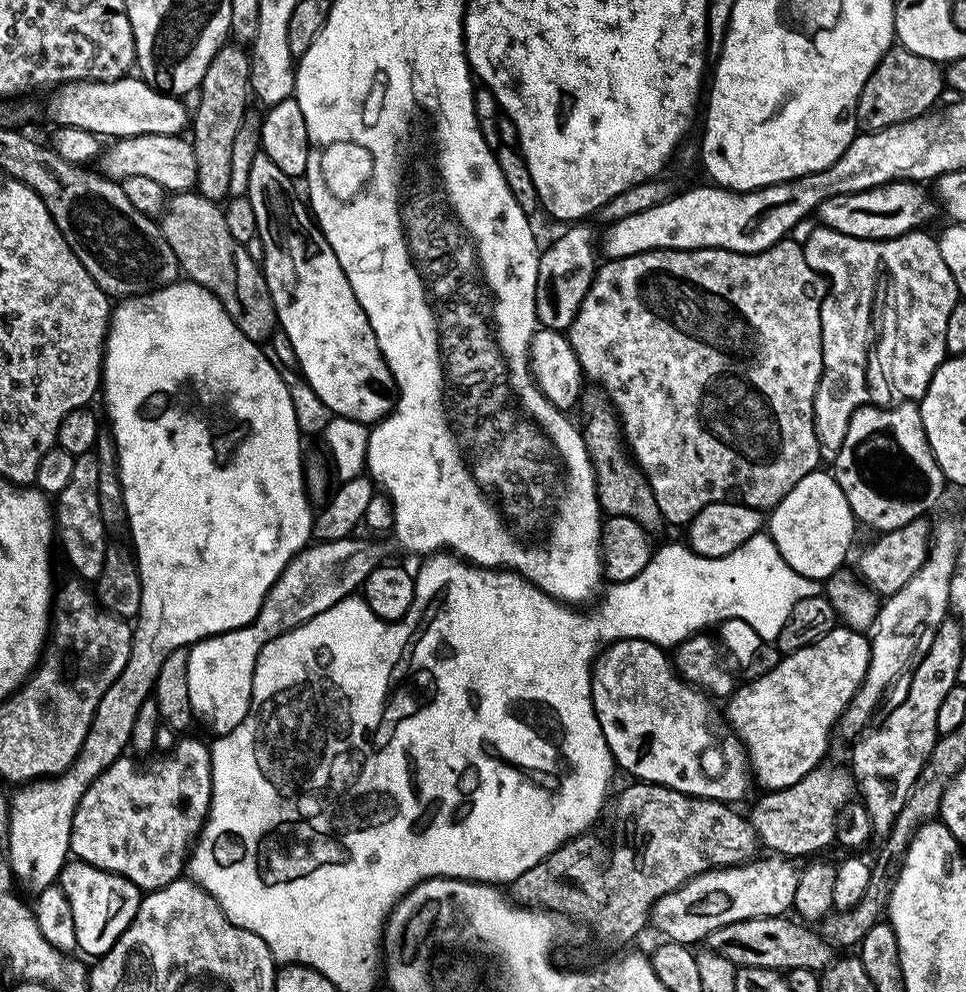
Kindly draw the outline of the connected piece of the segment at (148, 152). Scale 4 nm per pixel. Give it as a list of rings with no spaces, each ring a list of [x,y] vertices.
[[[138,134],[121,136],[103,149],[99,157],[98,172],[109,180],[122,182],[126,178],[151,178],[158,182],[165,193],[175,194],[195,189],[198,162],[194,162],[194,150],[183,135],[167,136],[166,134]]]

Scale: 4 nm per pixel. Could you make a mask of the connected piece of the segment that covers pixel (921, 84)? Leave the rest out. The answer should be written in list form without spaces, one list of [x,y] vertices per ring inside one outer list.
[[[893,46],[878,62],[874,74],[866,78],[866,86],[862,86],[862,94],[856,107],[859,127],[864,130],[875,130],[923,116],[929,110],[935,109],[932,107],[943,92],[946,92],[944,68],[937,61]]]

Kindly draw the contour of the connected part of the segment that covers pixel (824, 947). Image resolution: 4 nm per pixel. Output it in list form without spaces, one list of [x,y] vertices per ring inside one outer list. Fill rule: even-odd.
[[[763,916],[742,922],[730,922],[708,935],[708,952],[717,952],[736,968],[775,968],[795,970],[804,968],[819,973],[834,959],[833,945],[815,931],[806,932],[801,923],[784,916]],[[796,923],[796,924],[795,924]]]

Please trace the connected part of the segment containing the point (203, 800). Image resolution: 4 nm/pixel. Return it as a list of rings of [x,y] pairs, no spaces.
[[[188,734],[177,739],[173,748],[159,757],[160,764],[139,768],[131,758],[125,754],[115,760],[105,772],[98,774],[86,794],[82,794],[72,819],[70,852],[75,859],[84,860],[104,872],[125,876],[131,884],[150,893],[171,880],[181,879],[190,849],[204,826],[208,807],[212,804],[212,749]]]

